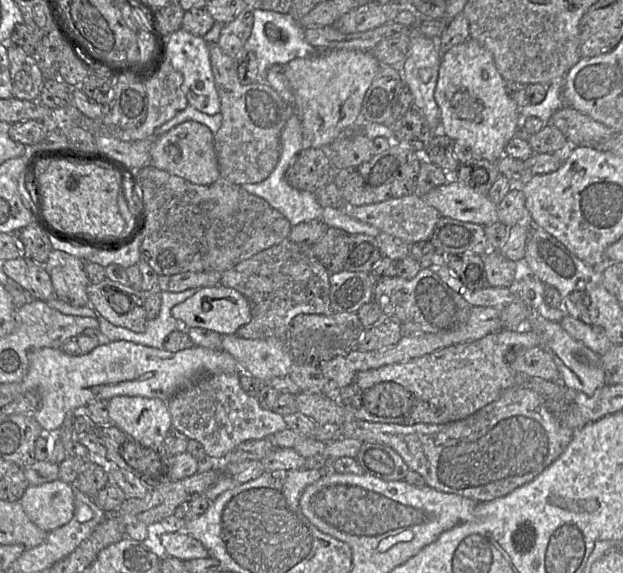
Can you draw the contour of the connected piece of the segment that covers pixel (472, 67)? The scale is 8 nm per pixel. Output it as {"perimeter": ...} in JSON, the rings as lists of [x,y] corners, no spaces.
{"perimeter":[[[469,38],[442,53],[434,98],[440,109],[444,134],[454,141],[464,142],[481,158],[491,162],[500,159],[522,120],[506,85],[492,53],[478,41]]]}

